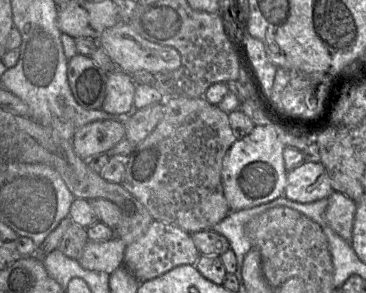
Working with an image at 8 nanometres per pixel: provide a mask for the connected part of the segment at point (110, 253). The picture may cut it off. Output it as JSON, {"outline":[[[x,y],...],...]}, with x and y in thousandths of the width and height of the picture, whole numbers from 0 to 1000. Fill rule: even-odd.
{"outline":[[[320,805],[292,823],[240,823],[210,891],[235,922],[301,939],[336,904],[344,843]]]}

